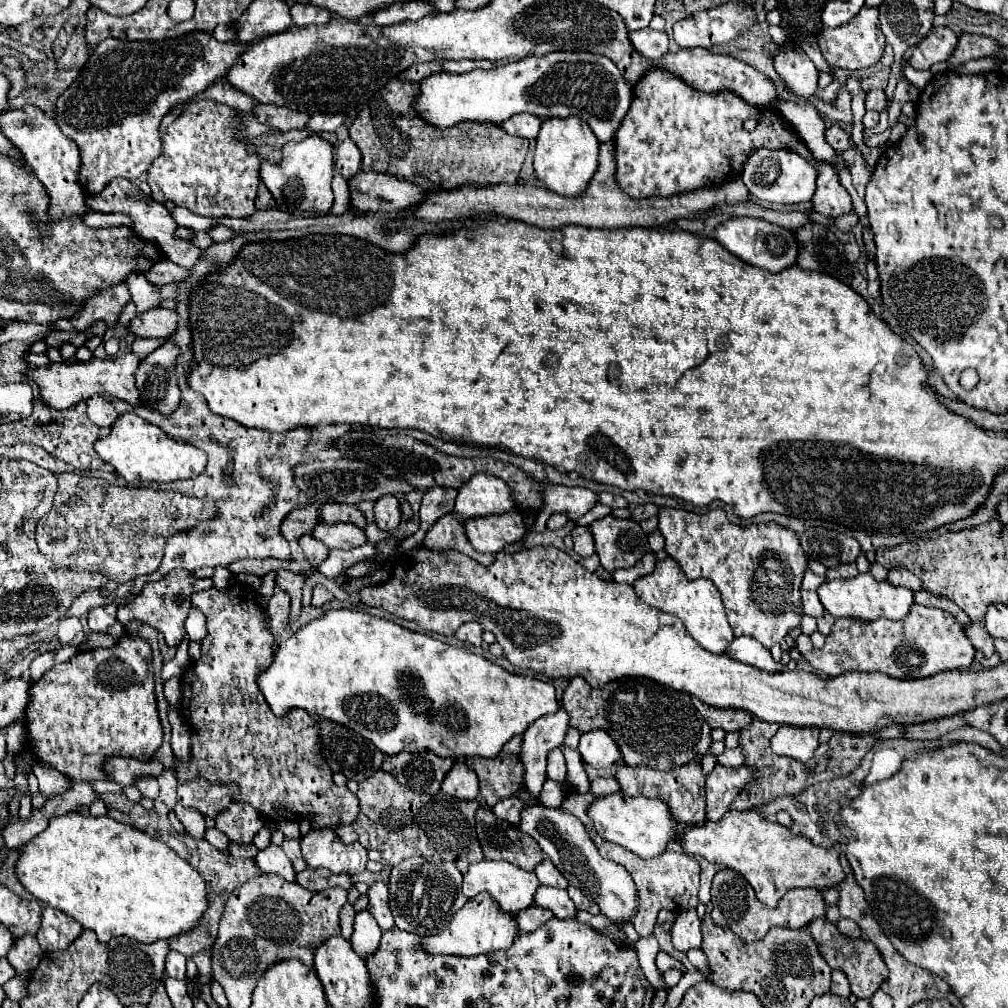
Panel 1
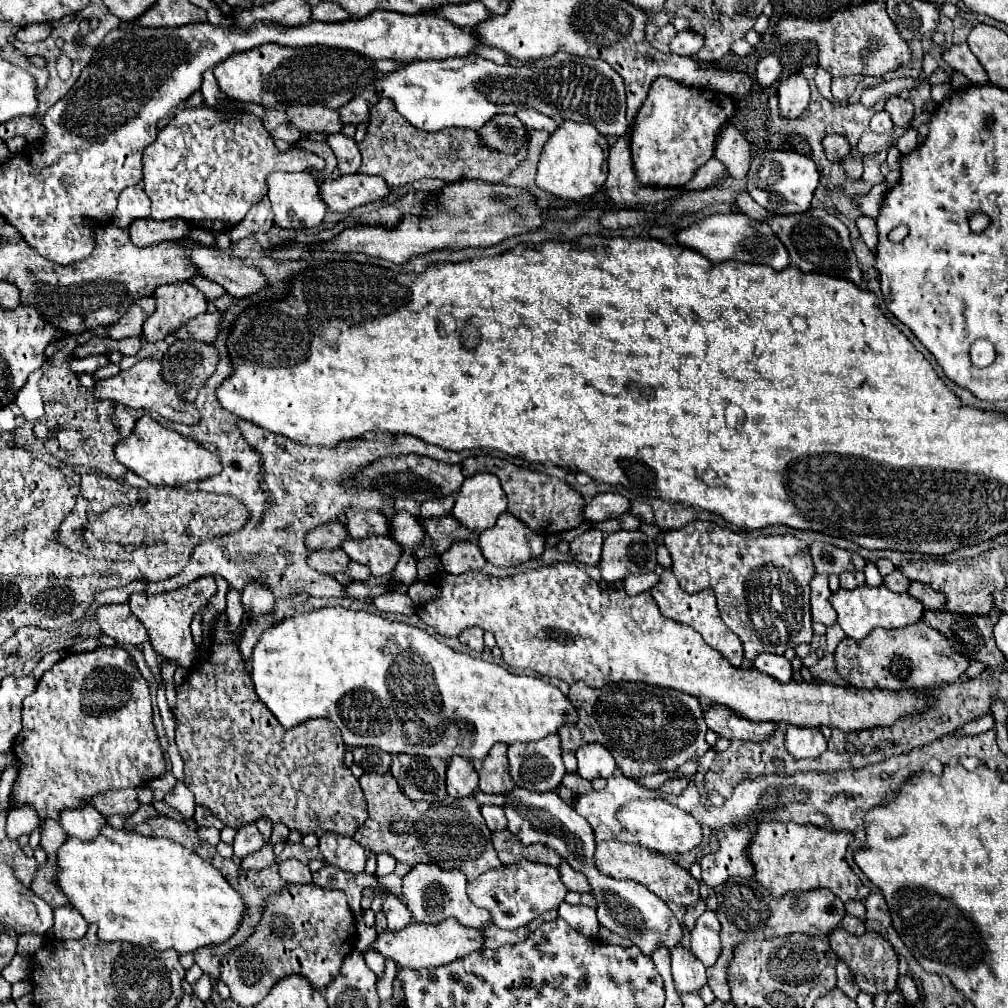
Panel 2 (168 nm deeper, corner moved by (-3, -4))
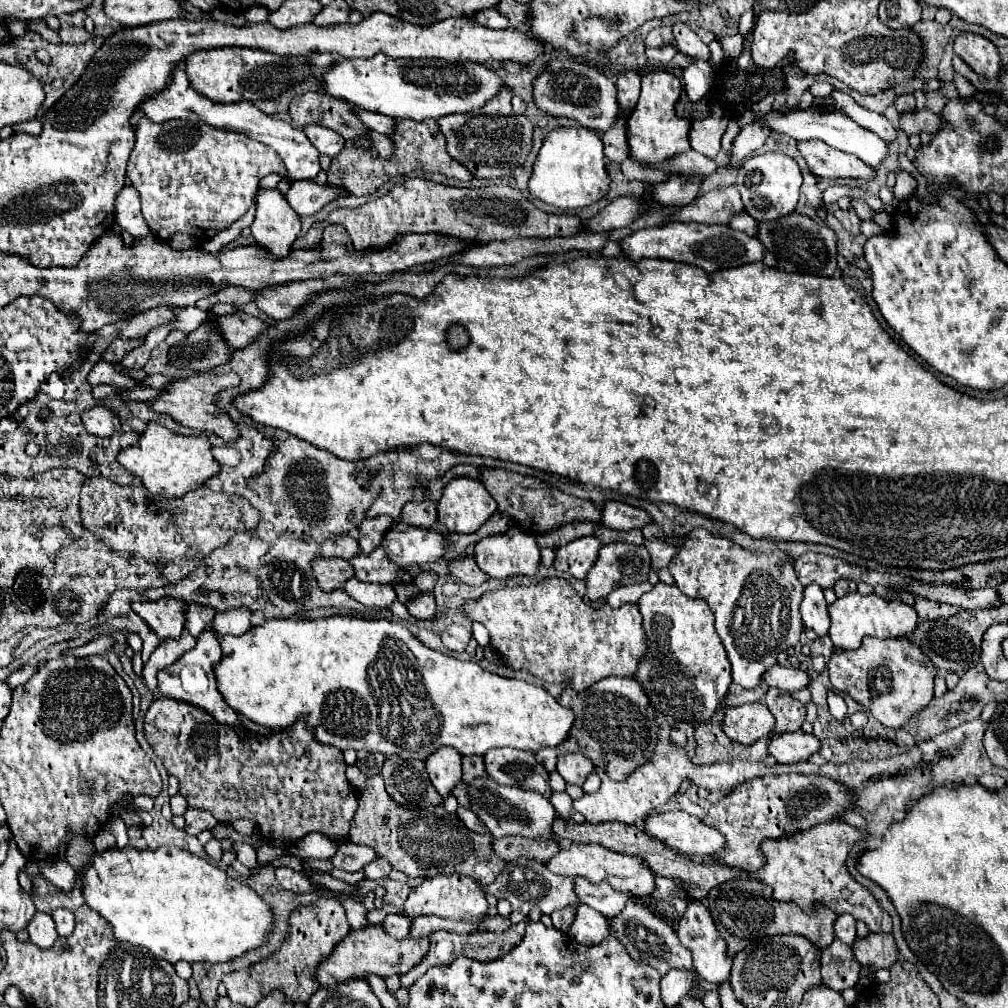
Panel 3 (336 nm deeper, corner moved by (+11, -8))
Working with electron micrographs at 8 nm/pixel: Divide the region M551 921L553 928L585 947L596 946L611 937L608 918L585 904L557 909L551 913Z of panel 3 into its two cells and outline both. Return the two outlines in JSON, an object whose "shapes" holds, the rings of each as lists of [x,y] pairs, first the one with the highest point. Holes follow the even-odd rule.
{"shapes":[[[[585,904],[577,905],[574,919],[567,934],[575,943],[585,947],[596,946],[611,937],[608,918]]],[[[568,906],[552,912],[551,921],[553,923],[553,928],[562,931],[562,933],[567,933],[567,928],[570,928],[576,910],[577,906]]]]}

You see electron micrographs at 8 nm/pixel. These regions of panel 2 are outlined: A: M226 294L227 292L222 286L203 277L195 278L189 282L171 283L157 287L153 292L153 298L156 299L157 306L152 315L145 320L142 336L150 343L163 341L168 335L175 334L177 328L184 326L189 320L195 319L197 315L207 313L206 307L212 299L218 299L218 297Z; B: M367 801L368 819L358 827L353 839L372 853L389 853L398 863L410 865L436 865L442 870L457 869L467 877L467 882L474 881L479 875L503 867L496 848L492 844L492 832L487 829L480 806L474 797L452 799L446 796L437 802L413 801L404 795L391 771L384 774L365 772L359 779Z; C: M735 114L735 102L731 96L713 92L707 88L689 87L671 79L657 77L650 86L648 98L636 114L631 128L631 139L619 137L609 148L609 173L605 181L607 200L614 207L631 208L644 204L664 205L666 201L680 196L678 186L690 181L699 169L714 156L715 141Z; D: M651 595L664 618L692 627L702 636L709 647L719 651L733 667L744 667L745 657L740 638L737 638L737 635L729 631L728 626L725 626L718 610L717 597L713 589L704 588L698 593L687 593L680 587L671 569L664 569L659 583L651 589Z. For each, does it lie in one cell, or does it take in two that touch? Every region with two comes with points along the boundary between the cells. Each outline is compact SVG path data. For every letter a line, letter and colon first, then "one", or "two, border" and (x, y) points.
A: two, border (189, 282), (200, 291), (209, 301)
B: one
C: two, border (629, 140), (628, 149), (631, 154), (632, 169), (636, 179), (643, 185), (676, 188)
D: one

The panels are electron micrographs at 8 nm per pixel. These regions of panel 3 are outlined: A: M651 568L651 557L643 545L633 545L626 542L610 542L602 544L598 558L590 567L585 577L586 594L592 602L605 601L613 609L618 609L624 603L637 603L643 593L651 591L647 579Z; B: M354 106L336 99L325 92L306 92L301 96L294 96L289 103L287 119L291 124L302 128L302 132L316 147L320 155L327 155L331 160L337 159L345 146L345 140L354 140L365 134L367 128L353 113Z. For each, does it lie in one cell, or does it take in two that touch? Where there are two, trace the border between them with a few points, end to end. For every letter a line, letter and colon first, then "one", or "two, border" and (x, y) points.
A: two, border (646, 581), (616, 586), (603, 600)
B: two, border (302, 128), (307, 124), (313, 123), (326, 126), (334, 130), (344, 140)

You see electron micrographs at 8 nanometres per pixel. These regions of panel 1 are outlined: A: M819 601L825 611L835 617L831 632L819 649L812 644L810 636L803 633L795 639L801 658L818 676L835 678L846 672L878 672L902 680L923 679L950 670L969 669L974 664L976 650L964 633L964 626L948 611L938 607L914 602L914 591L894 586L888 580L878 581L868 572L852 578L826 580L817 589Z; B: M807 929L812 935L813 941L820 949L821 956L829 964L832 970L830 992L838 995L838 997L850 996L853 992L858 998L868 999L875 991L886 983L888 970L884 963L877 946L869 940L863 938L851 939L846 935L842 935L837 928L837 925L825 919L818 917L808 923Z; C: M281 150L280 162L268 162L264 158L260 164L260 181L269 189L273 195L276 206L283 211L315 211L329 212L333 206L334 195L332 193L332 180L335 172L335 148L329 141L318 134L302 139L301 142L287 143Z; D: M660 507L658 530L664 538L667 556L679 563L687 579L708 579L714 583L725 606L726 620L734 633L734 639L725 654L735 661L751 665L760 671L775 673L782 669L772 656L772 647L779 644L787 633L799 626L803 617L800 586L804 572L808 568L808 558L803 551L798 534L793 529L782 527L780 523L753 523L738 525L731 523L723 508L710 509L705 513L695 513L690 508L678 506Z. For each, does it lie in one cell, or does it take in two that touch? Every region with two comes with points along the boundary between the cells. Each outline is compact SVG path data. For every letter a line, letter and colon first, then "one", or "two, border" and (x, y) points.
A: two, border (913, 601), (908, 613), (900, 619), (840, 616), (836, 620)
B: two, border (832, 970), (840, 970), (845, 975), (852, 991)
C: one
D: two, border (734, 637), (748, 635), (770, 651)

